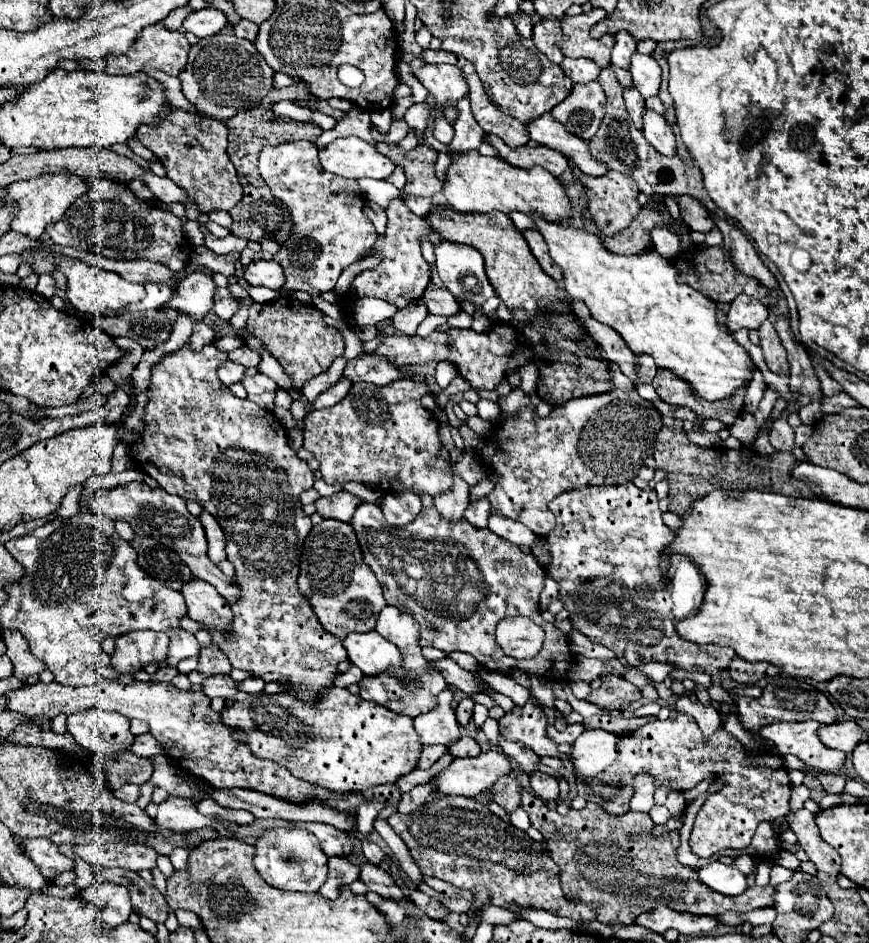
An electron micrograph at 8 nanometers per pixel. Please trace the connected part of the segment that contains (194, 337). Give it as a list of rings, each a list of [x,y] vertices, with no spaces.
[[[199,321],[199,323],[195,323],[193,333],[191,333],[191,337],[189,337],[187,343],[189,343],[189,347],[193,351],[201,351],[205,345],[213,343],[213,339],[215,339],[215,331],[209,325],[205,325],[203,321]]]

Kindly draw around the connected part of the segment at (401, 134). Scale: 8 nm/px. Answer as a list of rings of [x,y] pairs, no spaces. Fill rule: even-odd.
[[[401,119],[401,121],[391,123],[389,133],[387,133],[385,137],[379,137],[379,141],[383,141],[383,143],[399,143],[401,139],[405,139],[407,133],[409,133],[409,127],[407,127],[407,123]]]

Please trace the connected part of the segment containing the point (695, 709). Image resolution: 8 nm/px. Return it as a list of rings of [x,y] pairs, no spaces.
[[[681,695],[677,699],[677,707],[675,707],[679,713],[685,713],[685,715],[691,715],[699,729],[703,731],[705,737],[711,737],[717,727],[719,727],[719,717],[717,717],[717,709],[715,707],[709,707],[709,705],[703,705],[699,701],[691,701],[687,695]]]

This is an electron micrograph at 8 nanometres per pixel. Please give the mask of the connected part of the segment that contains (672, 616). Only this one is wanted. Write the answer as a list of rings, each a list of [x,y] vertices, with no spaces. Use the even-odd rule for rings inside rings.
[[[633,483],[609,485],[609,487],[581,487],[579,491],[561,493],[557,499],[549,503],[549,509],[553,511],[557,523],[555,529],[545,537],[551,547],[551,563],[547,567],[547,573],[557,583],[561,581],[559,597],[563,599],[565,609],[571,611],[569,619],[577,631],[581,631],[593,643],[601,643],[611,651],[615,651],[617,655],[623,655],[629,661],[629,665],[635,667],[651,661],[659,661],[659,663],[679,665],[679,669],[705,671],[709,675],[715,675],[721,673],[731,663],[731,659],[735,657],[733,649],[719,647],[719,645],[693,645],[685,639],[679,639],[677,635],[675,623],[687,615],[689,617],[695,615],[701,609],[707,583],[705,577],[699,575],[697,567],[695,567],[695,583],[693,583],[693,567],[689,567],[687,557],[673,553],[669,557],[669,567],[665,569],[669,583],[663,585],[661,555],[673,543],[675,533],[663,523],[657,493],[653,489],[639,489]],[[677,579],[683,579],[683,591],[693,591],[693,603],[687,615],[681,615],[681,611],[677,613],[673,605],[671,591]]]

